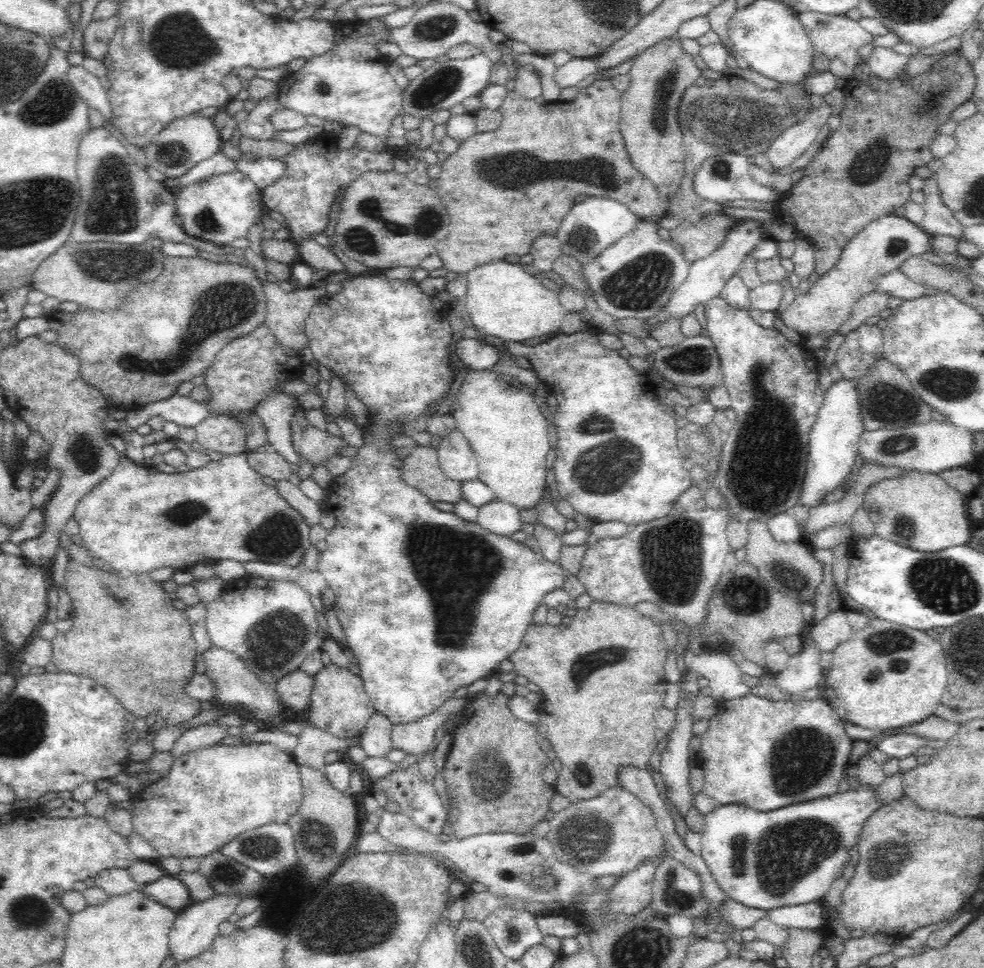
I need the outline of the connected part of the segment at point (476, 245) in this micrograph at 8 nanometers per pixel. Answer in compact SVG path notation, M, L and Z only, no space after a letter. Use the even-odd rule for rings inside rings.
M610 79L592 82L587 88L579 90L576 98L572 101L536 103L534 99L522 98L515 91L508 92L504 102L500 105L499 111L502 113L503 119L501 125L496 130L477 132L470 136L470 138L462 140L462 142L459 143L458 150L456 150L454 154L450 154L446 161L440 163L440 174L436 179L435 189L445 204L445 207L448 209L450 228L446 238L443 238L436 245L436 252L442 259L442 264L447 270L457 273L467 273L474 267L503 259L504 256L508 256L508 254L524 256L524 254L530 253L535 238L542 236L542 234L557 234L563 217L568 214L568 211L572 208L574 198L579 194L606 196L622 202L638 219L662 218L662 216L668 214L668 201L663 202L658 196L654 183L632 165L633 160L631 160L630 154L627 152L624 137L622 137L622 133L620 133L621 93L614 89Z

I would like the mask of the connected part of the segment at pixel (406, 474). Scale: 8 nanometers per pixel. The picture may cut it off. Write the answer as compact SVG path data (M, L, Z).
M431 444L418 445L414 452L403 456L400 472L406 485L416 488L432 502L462 500L462 482L450 480L442 472L436 449Z

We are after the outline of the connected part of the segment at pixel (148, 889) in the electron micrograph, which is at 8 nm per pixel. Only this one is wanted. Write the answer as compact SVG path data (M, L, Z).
M166 874L160 880L140 887L140 891L172 909L182 910L194 902L188 887L180 879Z

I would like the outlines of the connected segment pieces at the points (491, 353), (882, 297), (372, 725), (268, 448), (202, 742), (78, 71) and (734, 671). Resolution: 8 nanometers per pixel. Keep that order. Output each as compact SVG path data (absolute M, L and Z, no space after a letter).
M461 338L456 343L454 352L467 368L486 370L498 363L499 355L496 348L480 339Z
M875 291L860 297L851 306L850 316L842 322L841 327L838 327L838 331L836 331L835 334L847 334L850 331L854 331L859 326L862 326L870 316L876 316L879 313L886 314L886 306L890 297L892 297L892 295Z
M378 712L370 717L358 734L358 745L365 750L367 756L385 757L394 749L391 741L392 726L393 724Z
M268 442L259 448L247 449L244 453L247 463L260 476L280 480L289 479L292 474L290 463Z
M213 722L191 727L183 732L174 743L170 752L173 758L181 754L196 750L200 747L215 745L228 736L227 726Z
M80 64L68 66L67 80L89 108L98 110L103 119L113 126L113 120L111 120L113 114L107 99L107 90L103 88L98 78Z
M688 648L681 652L688 671L697 672L701 679L707 680L712 698L734 700L750 692L750 687L741 680L742 671L728 653L704 651L695 654Z

